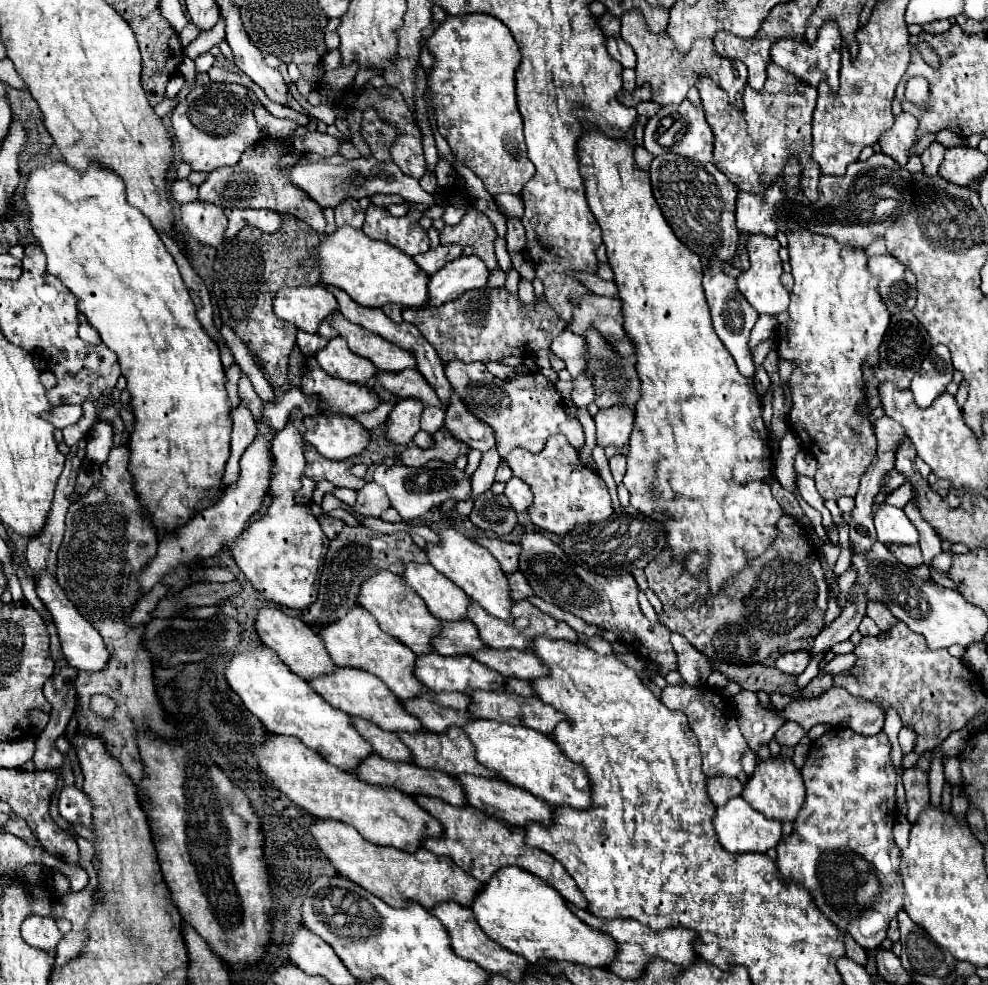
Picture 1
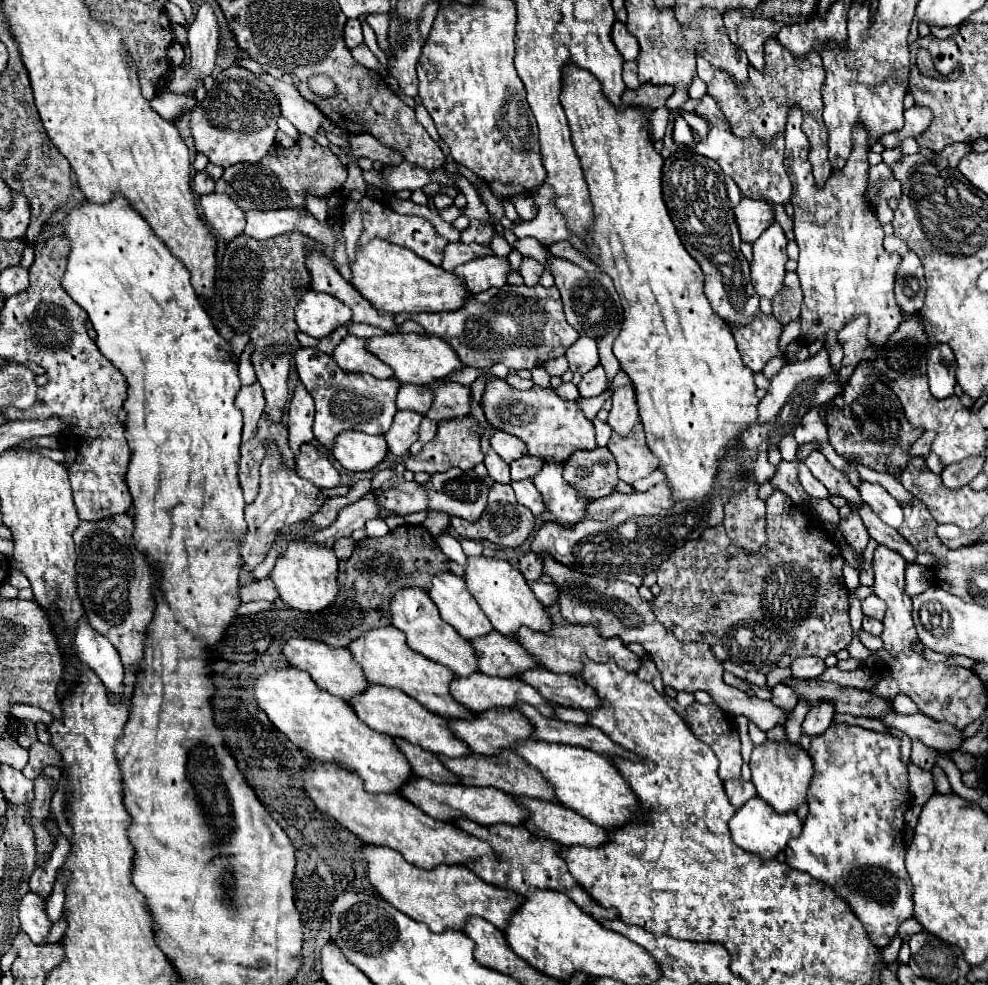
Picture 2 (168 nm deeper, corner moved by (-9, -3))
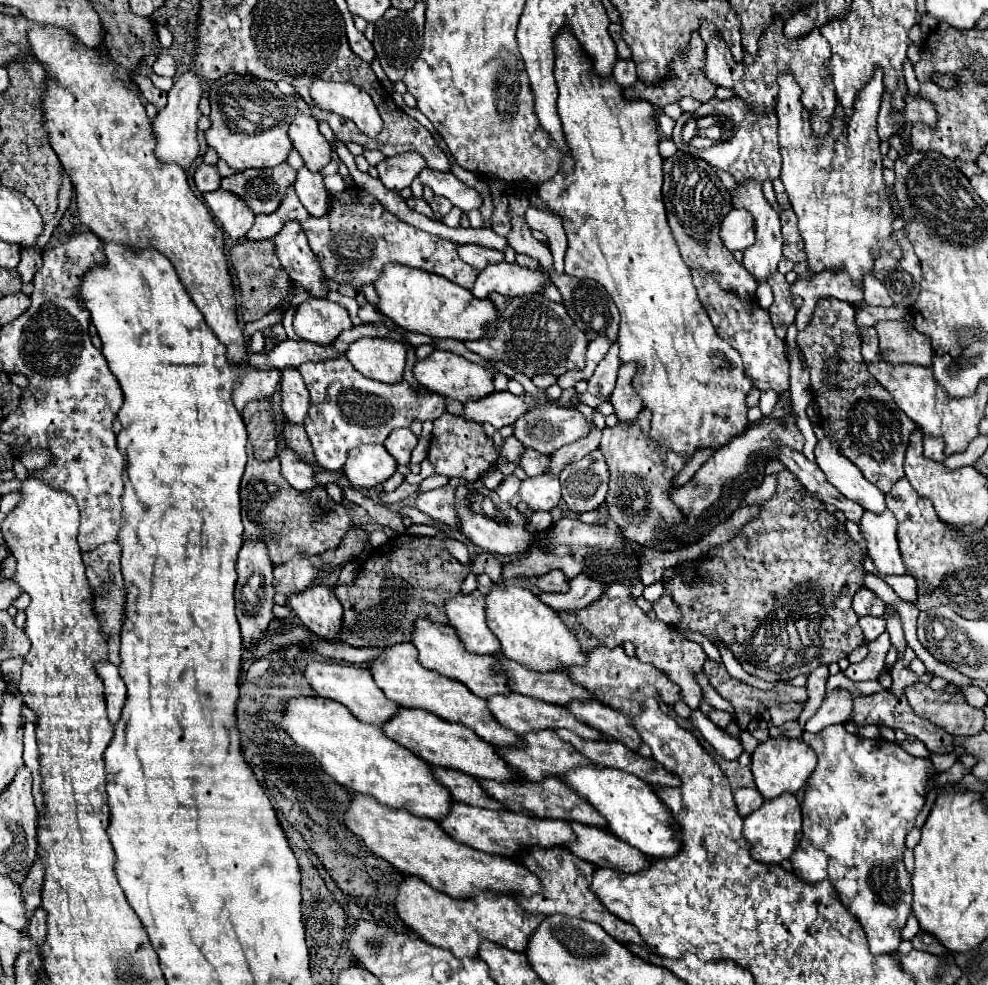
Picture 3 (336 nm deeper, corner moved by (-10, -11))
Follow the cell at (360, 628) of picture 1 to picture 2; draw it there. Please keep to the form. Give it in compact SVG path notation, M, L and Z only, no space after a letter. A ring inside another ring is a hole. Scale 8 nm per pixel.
M395 626L371 628L371 630L363 632L363 636L349 642L349 650L371 684L399 688L407 696L411 696L413 700L423 704L427 710L431 710L433 714L439 714L443 718L467 716L469 710L459 706L449 692L449 682L455 678L455 674L449 668L439 666L437 662L427 660L425 656L413 652L407 646L403 632L397 630Z

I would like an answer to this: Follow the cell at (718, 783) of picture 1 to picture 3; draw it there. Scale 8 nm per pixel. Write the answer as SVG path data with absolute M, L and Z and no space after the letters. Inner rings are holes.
M738 788L734 792L734 800L736 800L740 816L748 816L764 804L764 798L760 796L760 792L756 788Z

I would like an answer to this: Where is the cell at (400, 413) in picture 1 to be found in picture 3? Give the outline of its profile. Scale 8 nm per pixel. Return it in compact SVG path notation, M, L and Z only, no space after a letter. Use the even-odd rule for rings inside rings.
M398 428L386 438L384 448L396 458L398 464L410 464L410 452L414 450L416 442L418 438L412 434L410 428Z

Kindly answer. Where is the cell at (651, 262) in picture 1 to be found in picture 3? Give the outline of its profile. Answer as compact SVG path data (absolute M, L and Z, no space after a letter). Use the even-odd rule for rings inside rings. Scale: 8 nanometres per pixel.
M562 28L556 34L554 54L554 76L560 92L558 116L574 158L574 170L558 172L552 180L540 184L538 196L554 214L566 218L566 272L602 284L620 310L620 360L642 364L634 388L638 390L644 408L652 410L650 440L660 446L662 456L672 450L692 458L696 448L720 448L728 444L732 436L744 432L748 424L748 406L744 400L752 390L752 384L742 372L740 354L716 336L716 330L698 300L692 274L678 254L676 240L672 240L662 202L662 156L658 152L660 134L654 106L646 100L624 100L620 84L616 84L612 76L602 78L596 74L592 60L568 28Z

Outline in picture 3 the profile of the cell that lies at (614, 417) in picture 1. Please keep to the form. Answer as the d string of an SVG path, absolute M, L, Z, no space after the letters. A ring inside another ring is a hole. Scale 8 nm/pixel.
M622 364L618 370L618 382L612 392L612 406L616 410L618 420L634 420L644 408L638 392L632 386L636 370L638 364Z

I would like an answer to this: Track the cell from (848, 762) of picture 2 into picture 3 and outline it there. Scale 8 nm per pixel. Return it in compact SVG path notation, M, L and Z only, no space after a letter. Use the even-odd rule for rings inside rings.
M836 724L832 728L826 728L824 732L812 736L808 732L804 732L804 738L802 738L808 746L812 746L812 750L816 752L818 756L818 764L816 764L816 770L814 774L810 776L808 784L806 784L806 794L804 794L804 802L802 802L802 840L798 844L798 848L794 850L794 854L790 856L790 862L792 862L792 868L794 868L794 874L804 880L804 882L818 882L818 878L828 878L836 892L840 894L840 900L842 904L848 908L848 912L852 916L856 916L856 920L860 922L860 926L864 928L866 936L868 936L868 944L870 944L870 950L874 954L890 954L890 952L896 952L898 950L898 944L900 944L900 930L904 928L908 916L910 916L910 904L912 904L912 886L910 886L910 874L906 872L904 868L904 862L902 862L902 856L904 856L904 838L906 834L912 830L914 826L914 820L918 816L918 812L922 810L924 806L924 786L926 782L932 778L932 774L936 774L938 770L932 766L932 762L928 758L914 758L910 754L906 754L898 744L890 744L882 738L864 738L864 736L858 736L858 734L850 734L844 730L844 726Z

